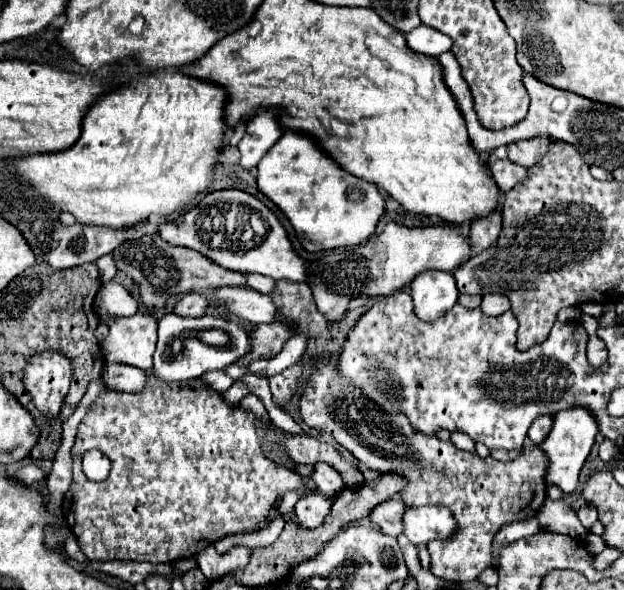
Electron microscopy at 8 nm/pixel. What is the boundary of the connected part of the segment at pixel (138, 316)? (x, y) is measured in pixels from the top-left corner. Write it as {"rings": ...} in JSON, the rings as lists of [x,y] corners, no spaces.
{"rings":[[[136,312],[130,318],[108,318],[106,324],[110,334],[102,342],[104,358],[150,370],[156,350],[156,316]]]}

